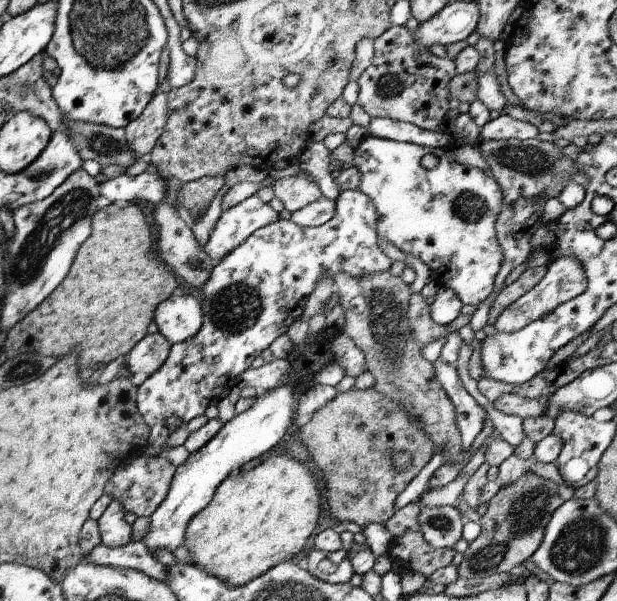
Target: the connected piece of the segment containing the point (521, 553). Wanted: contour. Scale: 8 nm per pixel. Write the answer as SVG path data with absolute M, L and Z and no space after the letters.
M530 470L516 482L500 488L490 500L486 514L478 520L482 533L464 552L464 560L458 566L459 578L482 579L510 573L538 550L542 544L546 524L562 504L564 500L560 498L558 488Z

